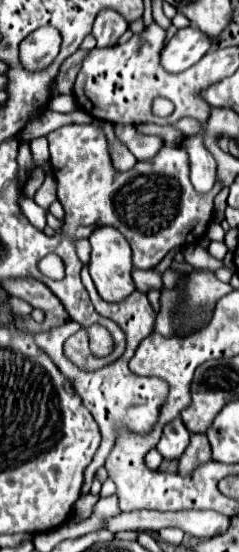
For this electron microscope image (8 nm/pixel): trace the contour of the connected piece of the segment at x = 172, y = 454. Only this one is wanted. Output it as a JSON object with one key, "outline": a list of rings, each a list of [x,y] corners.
{"outline":[[[176,418],[170,424],[164,426],[164,434],[156,446],[156,450],[166,458],[166,460],[180,460],[188,446],[190,432],[184,428],[182,420]]]}

